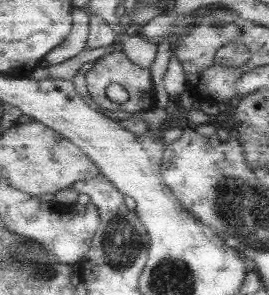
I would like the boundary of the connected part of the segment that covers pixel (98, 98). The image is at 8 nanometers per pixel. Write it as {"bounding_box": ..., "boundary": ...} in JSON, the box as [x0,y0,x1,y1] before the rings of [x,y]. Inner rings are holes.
{"bounding_box":[87,50,163,115],"boundary":[[[124,50],[114,52],[109,56],[104,56],[99,59],[95,67],[87,73],[87,79],[91,97],[97,102],[98,106],[101,106],[103,111],[120,111],[135,115],[137,113],[155,110],[155,108],[163,105],[158,100],[151,69],[145,69],[143,66],[135,64]],[[111,84],[121,84],[125,86],[125,89],[131,94],[130,102],[125,102],[125,104],[121,105],[117,104],[117,102],[113,102],[113,100],[107,96],[107,91],[109,91]]]}

